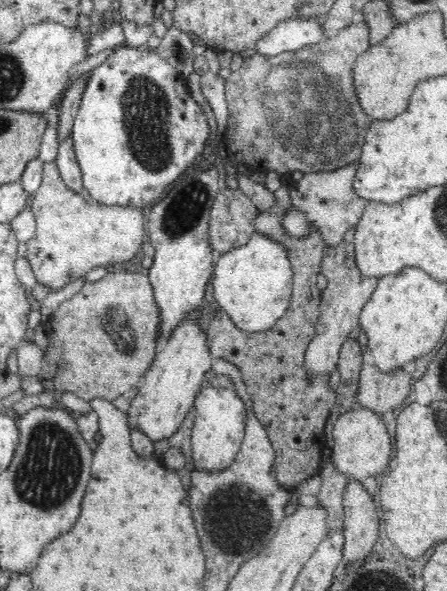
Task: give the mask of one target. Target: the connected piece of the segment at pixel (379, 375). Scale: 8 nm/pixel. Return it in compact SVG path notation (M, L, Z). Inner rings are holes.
M374 364L364 365L360 368L359 379L355 382L358 385L357 403L380 414L392 411L402 405L404 399L412 394L411 383L412 376L410 376L410 373L404 373L400 367L384 371L378 369Z

